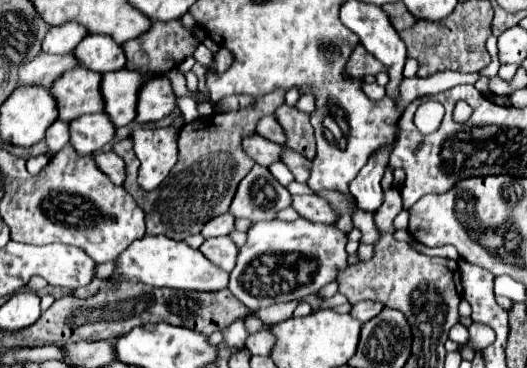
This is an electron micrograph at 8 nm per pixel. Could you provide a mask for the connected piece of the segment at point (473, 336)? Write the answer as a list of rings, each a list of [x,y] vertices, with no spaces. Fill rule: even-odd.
[[[472,323],[468,327],[468,331],[470,331],[470,345],[468,347],[472,347],[472,349],[484,349],[494,341],[494,331],[482,323]]]

